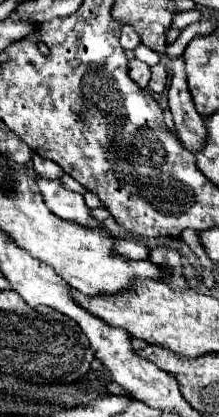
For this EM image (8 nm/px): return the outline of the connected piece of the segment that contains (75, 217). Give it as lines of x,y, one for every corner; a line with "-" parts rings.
36,177
38,187
44,195
46,207
60,219
70,221
70,223
78,223
82,227
102,227
102,223
98,219
92,217
90,209
84,203
84,197
80,193
72,193
66,191
60,181
44,181
40,177

